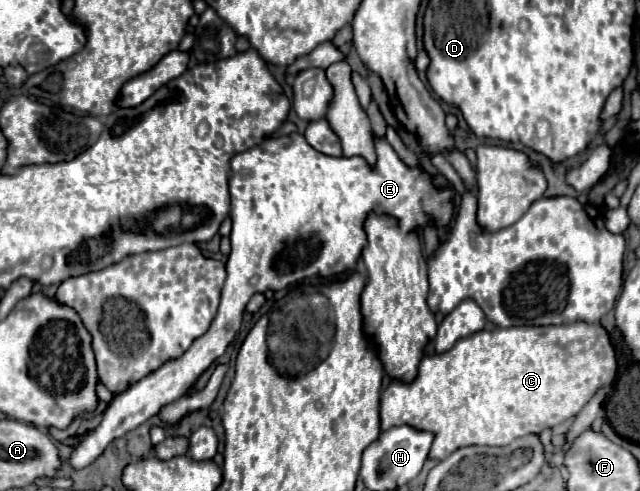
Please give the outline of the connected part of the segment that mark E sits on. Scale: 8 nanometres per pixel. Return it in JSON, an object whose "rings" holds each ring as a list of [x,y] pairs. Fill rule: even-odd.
{"rings":[[[293,132],[279,138],[267,138],[259,146],[253,146],[233,156],[231,160],[233,174],[229,176],[231,220],[233,220],[231,254],[227,260],[227,280],[221,292],[219,312],[211,322],[211,328],[201,338],[197,338],[181,358],[165,362],[159,370],[145,376],[137,384],[129,386],[123,394],[117,394],[109,404],[109,408],[105,410],[101,424],[73,448],[69,456],[71,468],[81,470],[89,466],[103,454],[103,450],[109,446],[111,440],[121,438],[129,430],[135,430],[151,416],[155,416],[163,406],[185,396],[187,390],[195,384],[195,380],[213,364],[213,360],[217,360],[225,352],[227,344],[235,338],[241,326],[241,316],[245,312],[245,306],[255,292],[283,290],[303,278],[315,278],[315,276],[329,278],[355,268],[363,248],[367,246],[367,234],[363,230],[363,224],[369,212],[389,214],[397,218],[399,226],[405,232],[419,232],[427,226],[447,226],[451,222],[455,212],[455,202],[453,202],[455,192],[451,188],[435,188],[431,174],[425,172],[423,168],[407,166],[385,138],[375,136],[375,152],[377,152],[377,164],[371,168],[367,160],[361,156],[335,158],[317,152],[307,144],[303,134]],[[251,278],[257,278],[257,282],[251,284]]]}

